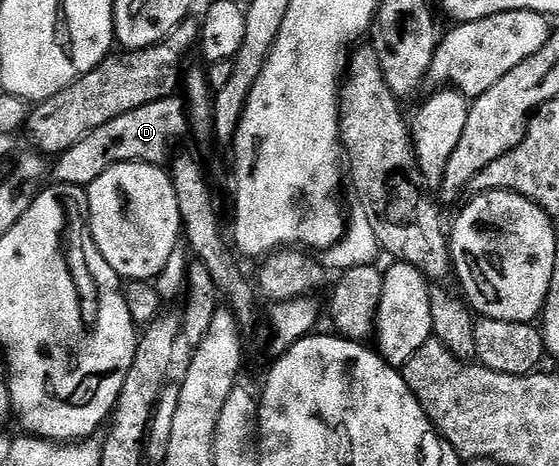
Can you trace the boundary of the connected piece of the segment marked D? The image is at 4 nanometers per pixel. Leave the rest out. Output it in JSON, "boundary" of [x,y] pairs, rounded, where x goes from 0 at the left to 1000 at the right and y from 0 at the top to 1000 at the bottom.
{"boundary":[[[311,202],[270,219],[263,227],[249,227],[249,236],[227,236],[227,245],[213,245],[213,253],[199,253],[191,270],[177,270],[177,279],[159,283],[156,296],[134,305],[118,326],[111,326],[102,352],[93,354],[91,378],[97,388],[152,403],[177,373],[199,365],[208,352],[279,352],[293,354],[304,341],[306,324],[331,290],[340,290],[342,251],[335,223],[322,204]]]}

